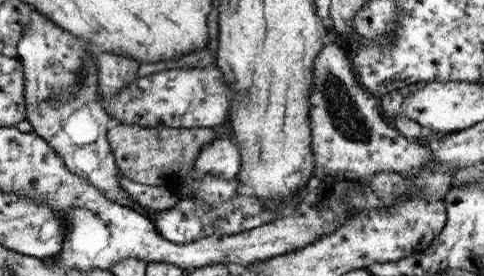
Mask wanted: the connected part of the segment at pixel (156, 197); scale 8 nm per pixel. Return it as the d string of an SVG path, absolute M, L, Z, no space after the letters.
M119 174L118 177L125 191L140 205L149 208L150 211L172 208L181 198L170 191L166 184L162 186L144 185L124 178L122 174Z

